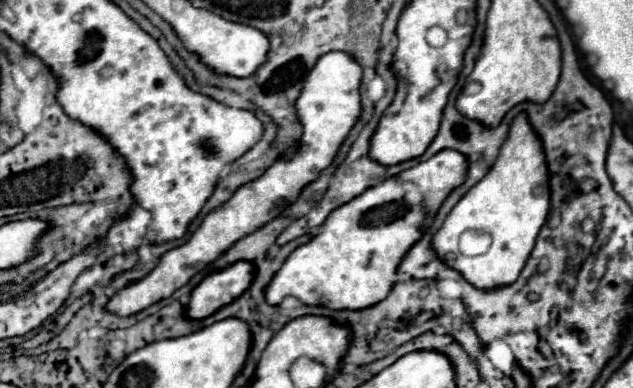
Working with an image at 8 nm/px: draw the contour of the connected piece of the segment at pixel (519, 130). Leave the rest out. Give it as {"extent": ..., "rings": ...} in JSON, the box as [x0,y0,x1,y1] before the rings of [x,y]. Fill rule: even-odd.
{"extent":[432,114,550,290],"rings":[[[518,114],[508,130],[508,138],[502,144],[502,150],[498,152],[498,162],[494,162],[494,166],[488,170],[488,174],[474,184],[462,198],[460,202],[452,208],[452,212],[446,216],[442,228],[432,236],[432,250],[434,254],[438,254],[438,258],[442,258],[442,262],[446,262],[446,266],[450,266],[452,270],[458,270],[466,282],[470,282],[474,288],[478,290],[494,290],[498,286],[510,286],[518,280],[532,248],[536,242],[536,236],[542,228],[542,224],[548,218],[550,212],[550,188],[548,184],[548,170],[546,170],[546,154],[542,150],[542,144],[538,140],[538,136],[534,134],[532,126],[528,124],[526,114]],[[466,230],[482,230],[486,234],[492,236],[492,246],[486,254],[482,256],[464,256],[458,252],[458,238],[462,232]]]}

